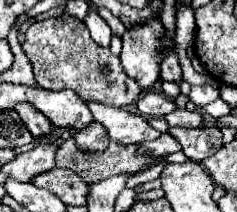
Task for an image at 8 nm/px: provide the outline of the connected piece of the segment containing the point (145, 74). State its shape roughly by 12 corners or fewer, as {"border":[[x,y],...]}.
{"border":[[153,18],[123,34],[123,72],[143,90],[159,78]]}

